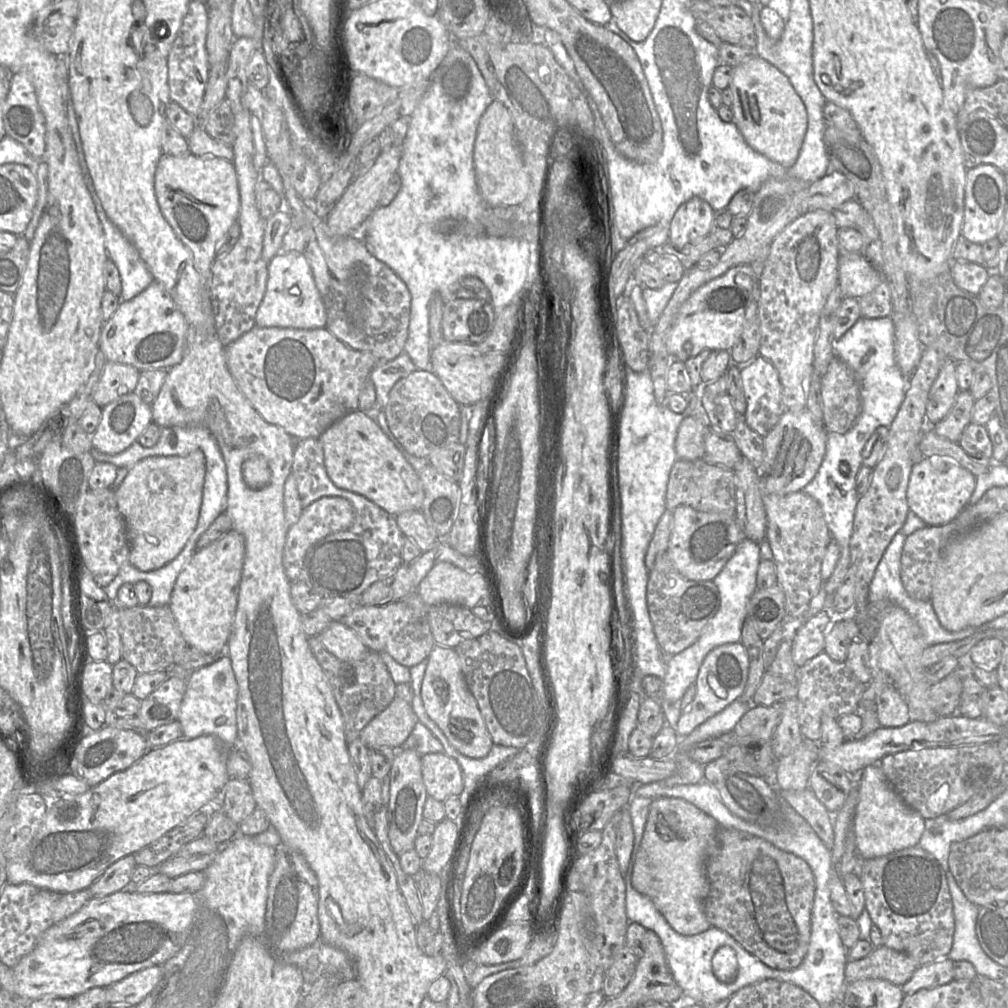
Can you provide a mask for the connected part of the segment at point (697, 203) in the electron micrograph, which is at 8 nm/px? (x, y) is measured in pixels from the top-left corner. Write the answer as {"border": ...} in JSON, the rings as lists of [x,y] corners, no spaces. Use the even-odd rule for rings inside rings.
{"border":[[[700,197],[681,204],[669,224],[669,242],[684,247],[710,234],[714,210]]]}

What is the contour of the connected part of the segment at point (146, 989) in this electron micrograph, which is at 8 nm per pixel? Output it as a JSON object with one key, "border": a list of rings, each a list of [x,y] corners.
{"border":[[[162,965],[136,971],[106,987],[110,1004],[138,1005],[159,983],[163,975]]]}

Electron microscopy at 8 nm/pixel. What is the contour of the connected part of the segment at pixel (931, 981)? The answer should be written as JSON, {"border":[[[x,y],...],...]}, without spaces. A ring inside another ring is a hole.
{"border":[[[942,958],[919,966],[911,979],[901,986],[904,994],[914,994],[922,989],[931,989],[950,983],[954,980],[953,964],[951,959]]]}

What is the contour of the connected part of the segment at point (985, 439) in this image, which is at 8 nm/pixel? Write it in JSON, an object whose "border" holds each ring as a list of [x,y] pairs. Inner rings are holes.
{"border":[[[970,422],[964,429],[958,444],[976,462],[991,464],[993,447],[984,425]]]}

